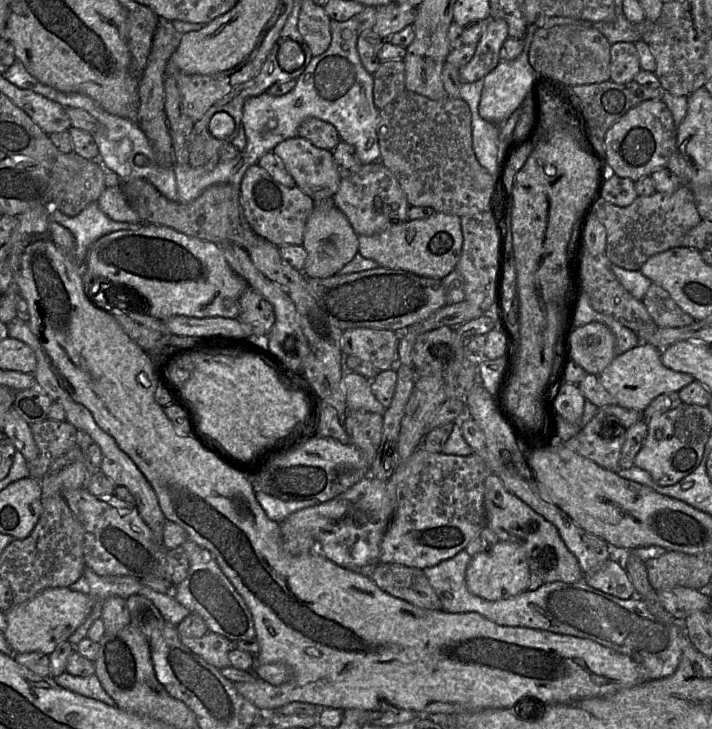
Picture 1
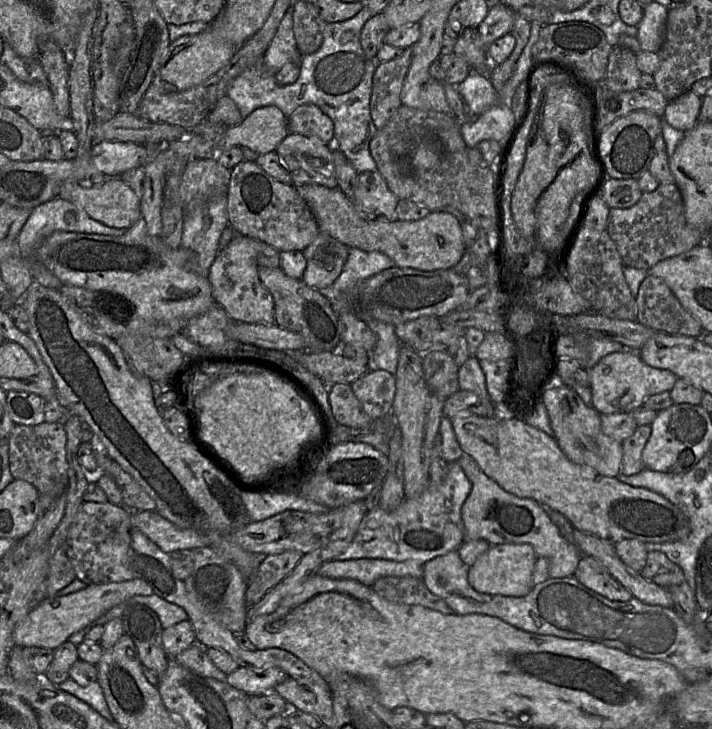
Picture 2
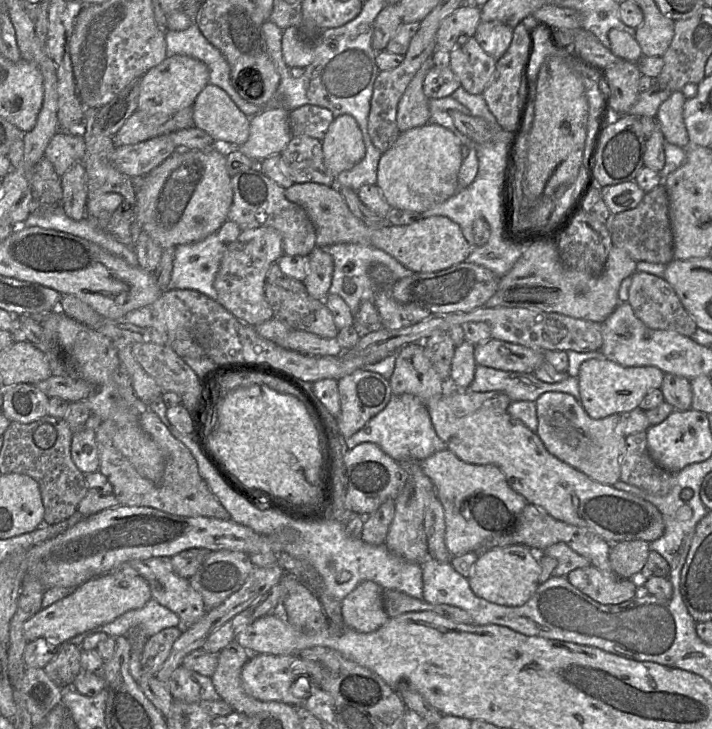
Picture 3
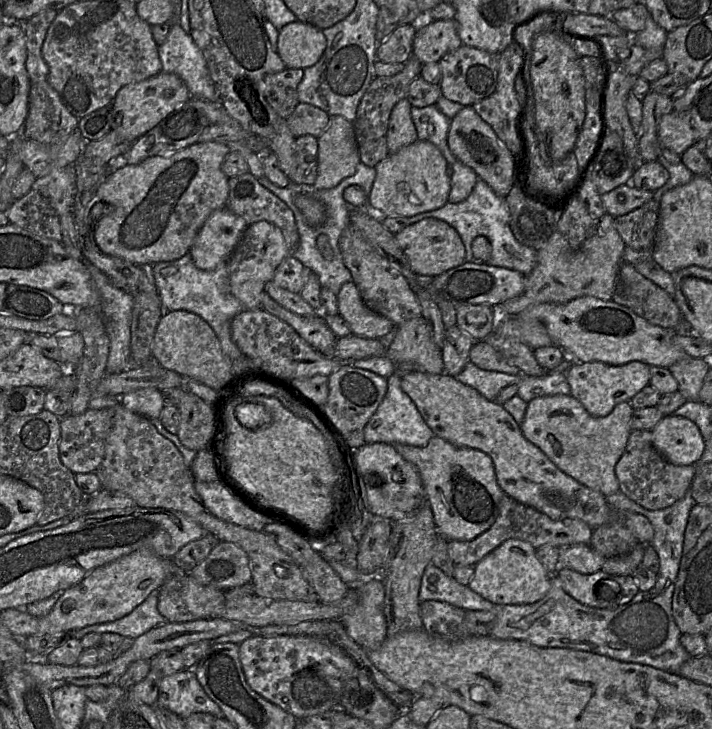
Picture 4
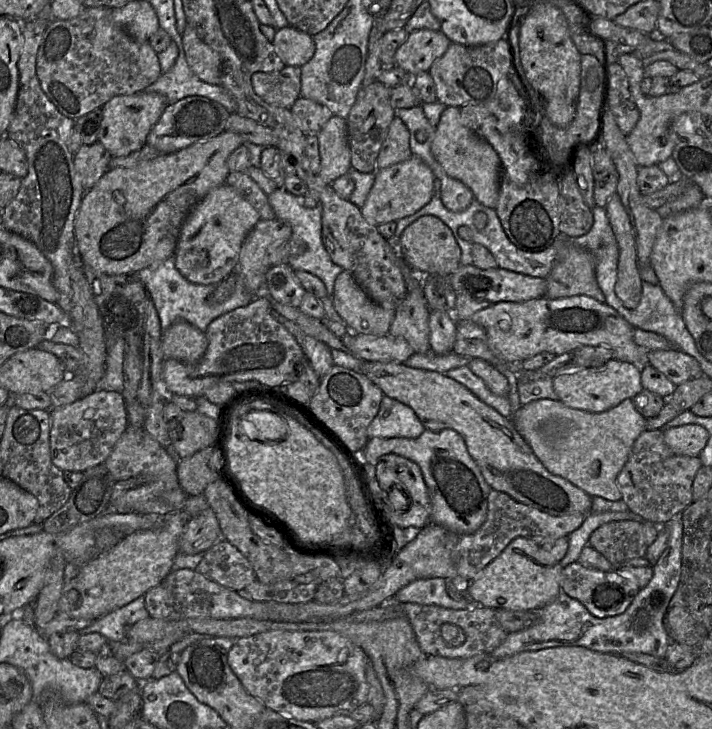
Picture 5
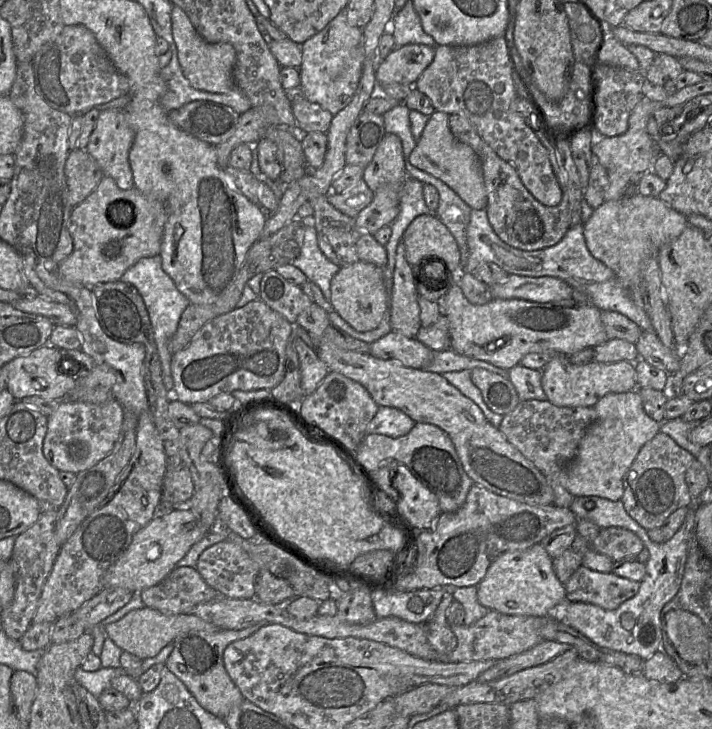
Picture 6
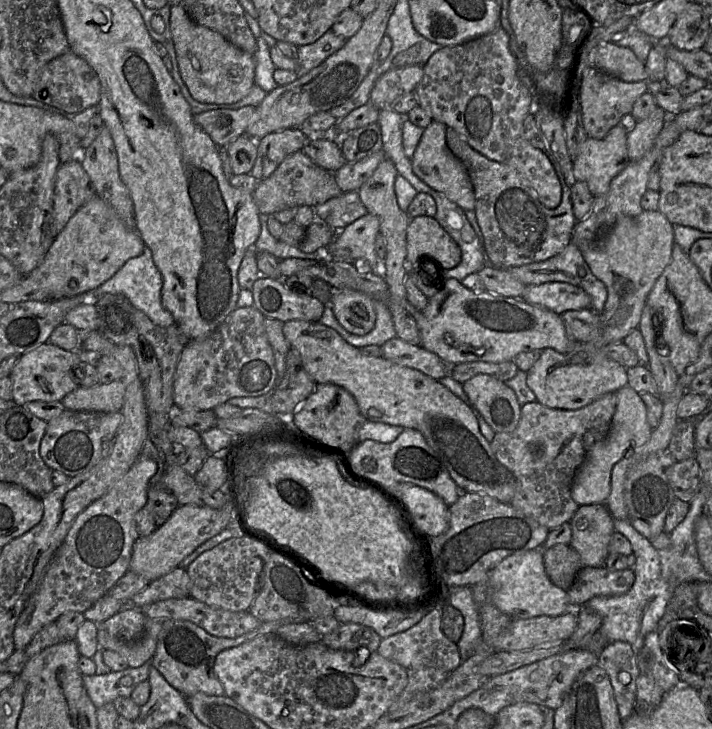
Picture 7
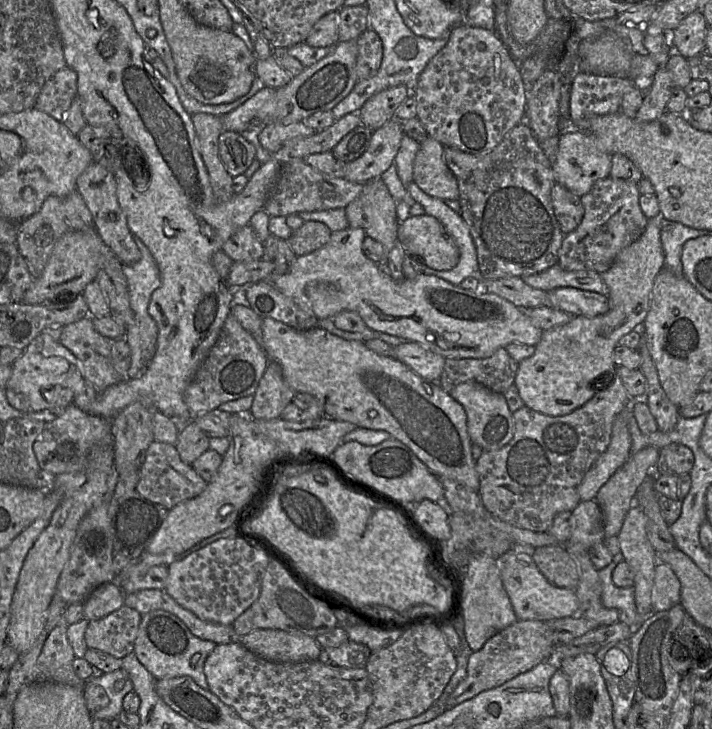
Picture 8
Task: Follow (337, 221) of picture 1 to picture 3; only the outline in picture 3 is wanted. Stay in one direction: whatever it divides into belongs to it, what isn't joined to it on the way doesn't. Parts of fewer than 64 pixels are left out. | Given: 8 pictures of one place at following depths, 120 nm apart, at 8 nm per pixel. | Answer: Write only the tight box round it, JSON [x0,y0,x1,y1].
[302,246,333,300]

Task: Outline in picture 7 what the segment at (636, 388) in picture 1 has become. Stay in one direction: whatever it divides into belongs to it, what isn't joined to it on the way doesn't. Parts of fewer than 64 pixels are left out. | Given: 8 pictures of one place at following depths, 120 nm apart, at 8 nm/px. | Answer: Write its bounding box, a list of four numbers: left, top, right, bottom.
[526,342,628,410]

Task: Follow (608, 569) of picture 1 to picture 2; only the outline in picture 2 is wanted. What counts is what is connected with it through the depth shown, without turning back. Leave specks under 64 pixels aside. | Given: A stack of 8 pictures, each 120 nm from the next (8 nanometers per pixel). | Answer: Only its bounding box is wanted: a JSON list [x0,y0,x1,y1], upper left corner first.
[573,555,633,602]

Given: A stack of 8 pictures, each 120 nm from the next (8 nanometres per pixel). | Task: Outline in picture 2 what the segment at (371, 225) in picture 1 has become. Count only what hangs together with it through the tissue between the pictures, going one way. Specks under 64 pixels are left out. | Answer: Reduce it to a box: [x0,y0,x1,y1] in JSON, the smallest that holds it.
[350,171,399,221]

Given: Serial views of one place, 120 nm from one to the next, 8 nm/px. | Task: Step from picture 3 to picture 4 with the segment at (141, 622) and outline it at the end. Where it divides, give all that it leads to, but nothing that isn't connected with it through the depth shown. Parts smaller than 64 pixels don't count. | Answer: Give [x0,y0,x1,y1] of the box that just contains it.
[67,591,169,639]

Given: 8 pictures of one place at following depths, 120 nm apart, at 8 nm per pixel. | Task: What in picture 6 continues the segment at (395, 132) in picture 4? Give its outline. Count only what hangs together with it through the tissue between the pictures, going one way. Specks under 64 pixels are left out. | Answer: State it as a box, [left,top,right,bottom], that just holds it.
[363,132,407,192]

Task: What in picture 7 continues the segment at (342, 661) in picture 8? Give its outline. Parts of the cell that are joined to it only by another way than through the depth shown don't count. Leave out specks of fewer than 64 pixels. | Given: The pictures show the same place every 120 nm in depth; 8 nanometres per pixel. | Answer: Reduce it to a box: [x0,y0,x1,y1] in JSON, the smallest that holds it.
[321,623,382,653]

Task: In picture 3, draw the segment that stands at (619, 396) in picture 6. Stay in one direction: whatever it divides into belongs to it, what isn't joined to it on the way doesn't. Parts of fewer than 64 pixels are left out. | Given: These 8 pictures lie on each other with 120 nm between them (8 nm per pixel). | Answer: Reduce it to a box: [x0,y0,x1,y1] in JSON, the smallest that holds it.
[535,391,625,486]

